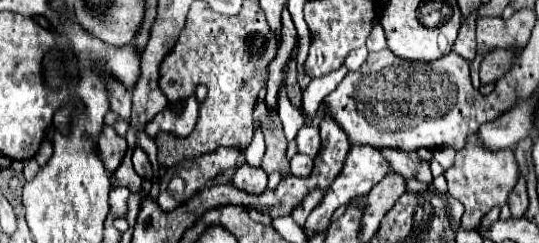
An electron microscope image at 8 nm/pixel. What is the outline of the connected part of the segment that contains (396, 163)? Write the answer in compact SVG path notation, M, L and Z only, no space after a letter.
M379 148L379 152L389 162L391 170L405 176L405 178L417 178L421 182L431 182L431 168L427 160L421 160L417 152L403 152L397 148Z

